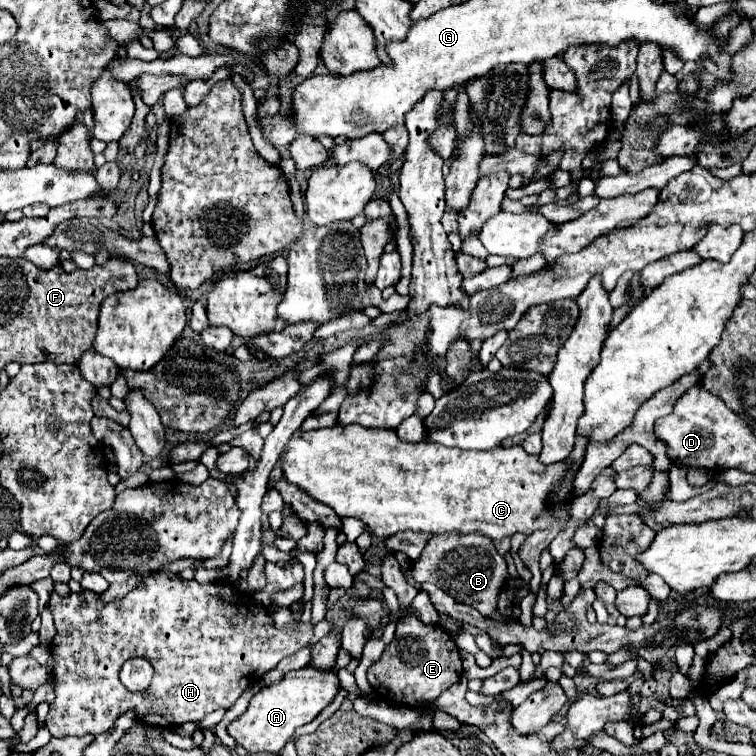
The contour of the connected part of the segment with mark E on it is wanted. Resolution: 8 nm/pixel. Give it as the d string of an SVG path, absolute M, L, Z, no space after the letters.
M406 616L396 624L392 642L384 648L378 662L368 668L368 682L382 700L412 706L418 702L434 702L440 692L456 684L462 676L462 658L454 640L440 624L422 624Z

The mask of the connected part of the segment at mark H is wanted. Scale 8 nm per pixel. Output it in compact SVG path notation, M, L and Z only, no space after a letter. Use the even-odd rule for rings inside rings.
M172 572L150 574L124 598L108 604L100 602L100 596L90 590L70 592L64 598L50 592L48 604L56 624L56 636L50 646L54 658L52 674L56 680L56 698L50 704L46 726L56 738L102 734L128 710L134 710L142 724L156 728L176 728L186 722L202 720L218 708L230 708L252 682L276 668L276 664L288 654L308 646L314 636L312 624L300 624L290 632L278 630L264 606L254 600L246 602L244 594L228 582L200 584L196 580L182 580ZM136 656L150 660L154 666L152 684L142 692L130 692L118 678L122 664Z

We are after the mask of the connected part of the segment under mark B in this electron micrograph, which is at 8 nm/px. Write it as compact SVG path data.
M434 534L420 558L414 560L410 574L420 584L432 582L456 602L476 608L482 616L492 616L496 612L498 594L508 580L504 558L496 552L494 542L484 538L484 534Z

